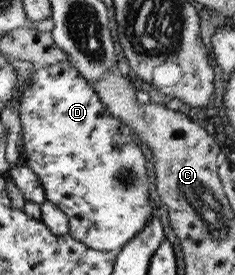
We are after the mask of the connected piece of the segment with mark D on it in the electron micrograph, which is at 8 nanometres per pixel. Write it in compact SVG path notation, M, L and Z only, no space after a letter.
M68 61L61 63L53 63L53 65L45 65L36 68L31 75L31 85L29 89L22 93L20 97L19 107L17 107L19 122L21 123L22 146L23 152L20 157L20 163L27 166L38 178L39 185L43 187L43 195L45 201L56 205L68 219L68 234L89 249L105 252L118 252L123 245L127 243L136 233L145 225L148 217L155 212L155 208L148 198L147 193L147 175L145 174L145 158L139 150L139 141L120 119L113 117L106 112L103 103L99 101L98 95L94 92L93 87L88 84L76 71Z

